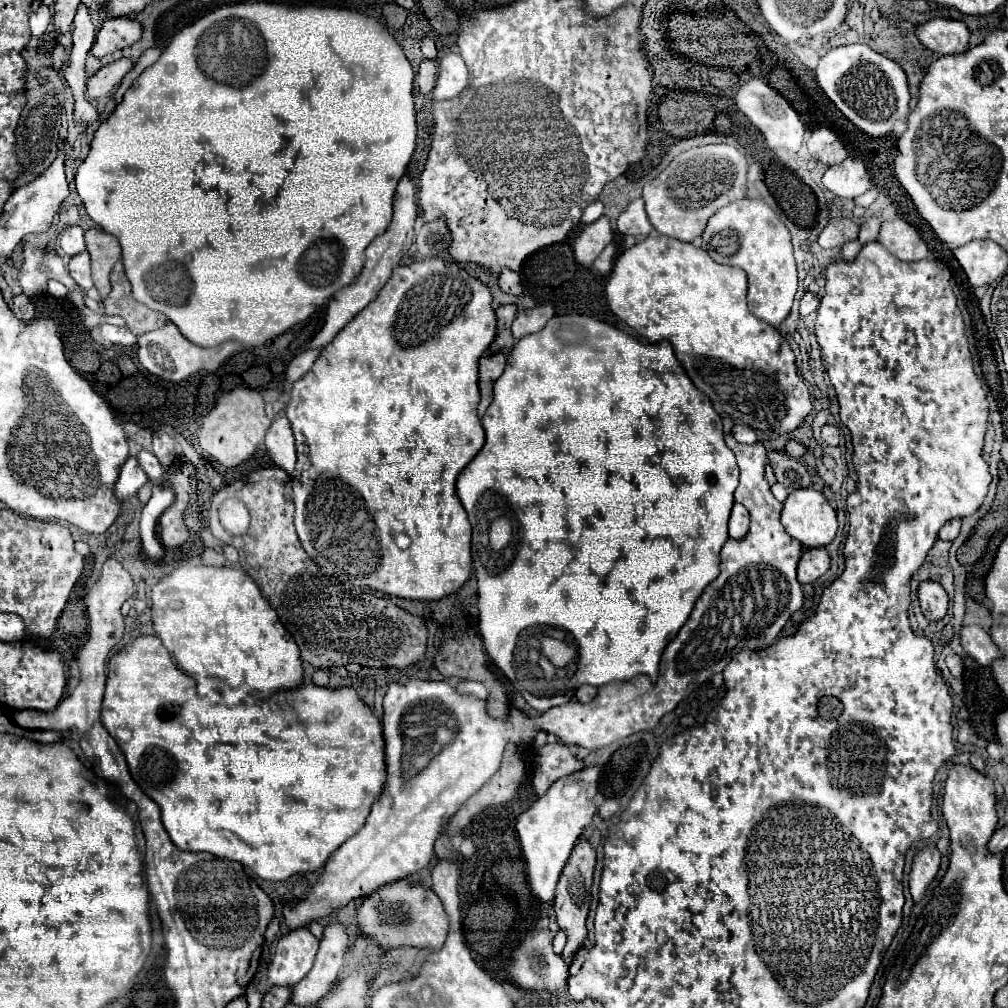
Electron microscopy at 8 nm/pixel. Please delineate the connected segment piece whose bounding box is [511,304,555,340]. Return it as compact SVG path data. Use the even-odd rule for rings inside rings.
M543 304L543 306L535 306L533 310L525 310L521 312L513 326L511 326L511 332L515 336L515 340L527 336L527 334L535 334L539 330L545 328L545 324L555 316L555 308L551 304Z

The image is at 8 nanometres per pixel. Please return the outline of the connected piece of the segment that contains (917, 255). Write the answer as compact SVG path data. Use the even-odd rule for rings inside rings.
M895 218L891 222L883 222L879 232L879 242L899 260L915 262L923 260L929 254L927 244L919 238L915 228L907 224L903 218Z

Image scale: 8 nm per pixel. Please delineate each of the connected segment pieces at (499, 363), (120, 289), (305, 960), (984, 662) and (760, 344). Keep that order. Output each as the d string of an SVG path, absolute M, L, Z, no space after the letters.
M493 354L483 356L479 360L479 390L481 390L481 402L477 406L477 414L483 416L493 400L493 382L503 374L505 370L505 354Z
M121 260L111 270L111 294L103 300L103 306L107 316L121 316L135 336L169 324L169 320L163 320L163 314L149 310L131 296L131 284L123 272Z
M307 928L285 934L279 940L269 966L251 980L251 986L261 994L267 994L273 986L291 988L311 970L317 948L319 940Z
M963 626L961 646L967 650L969 656L973 656L985 668L989 668L995 660L1003 656L1003 652L991 640L989 632L985 632L981 626Z
M649 236L625 250L617 258L605 284L605 296L611 312L651 344L669 340L693 384L709 396L719 414L729 414L735 422L747 424L755 430L785 436L809 416L809 392L797 376L795 354L789 342L773 326L761 322L749 312L745 294L747 276L741 268L721 266L701 248L665 236Z

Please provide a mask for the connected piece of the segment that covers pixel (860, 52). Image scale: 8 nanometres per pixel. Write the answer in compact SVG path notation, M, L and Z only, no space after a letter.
M865 44L839 46L829 50L817 64L817 78L831 102L865 134L885 136L895 120L909 114L907 74L899 64L879 64L883 54Z

